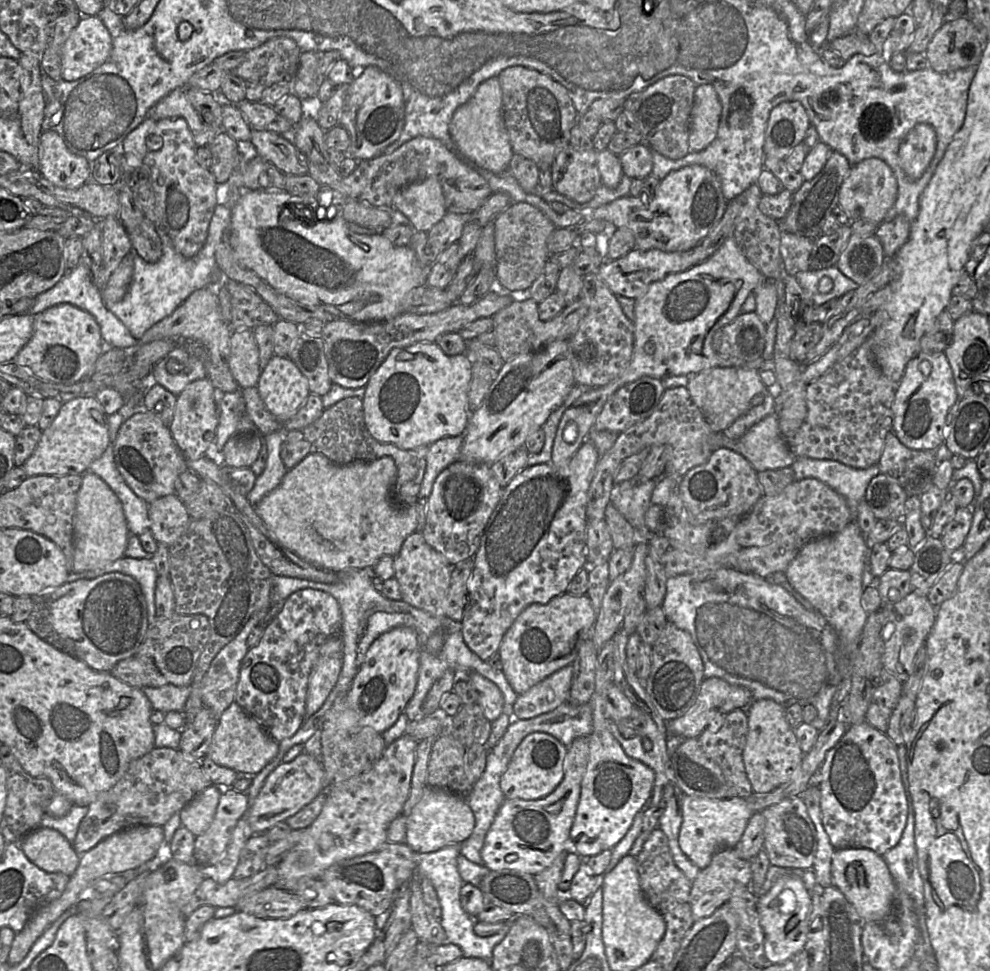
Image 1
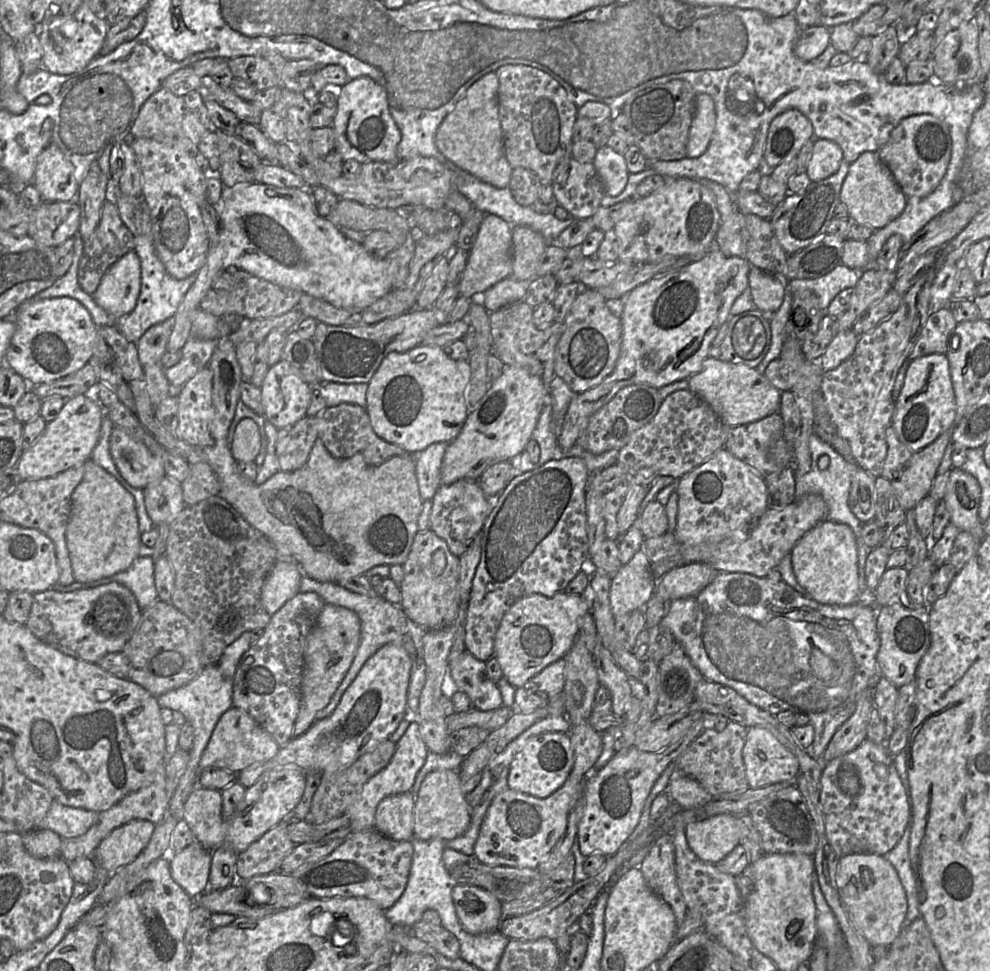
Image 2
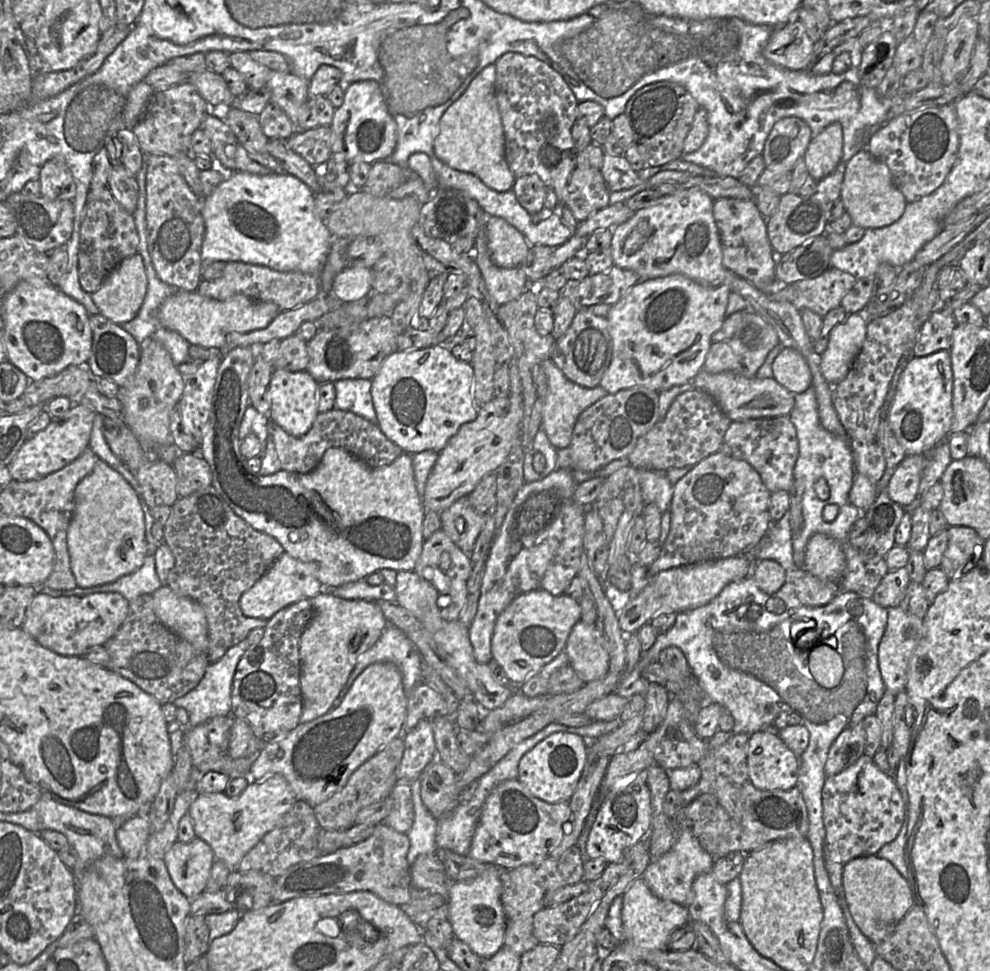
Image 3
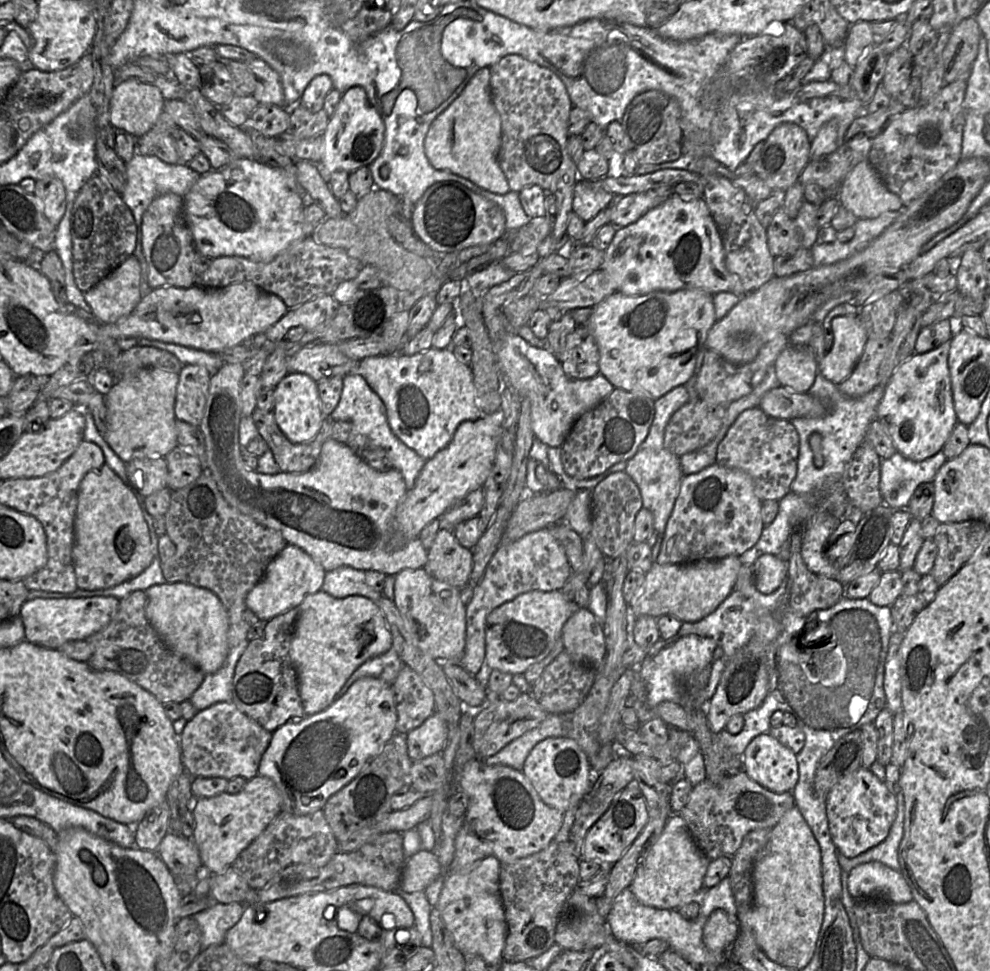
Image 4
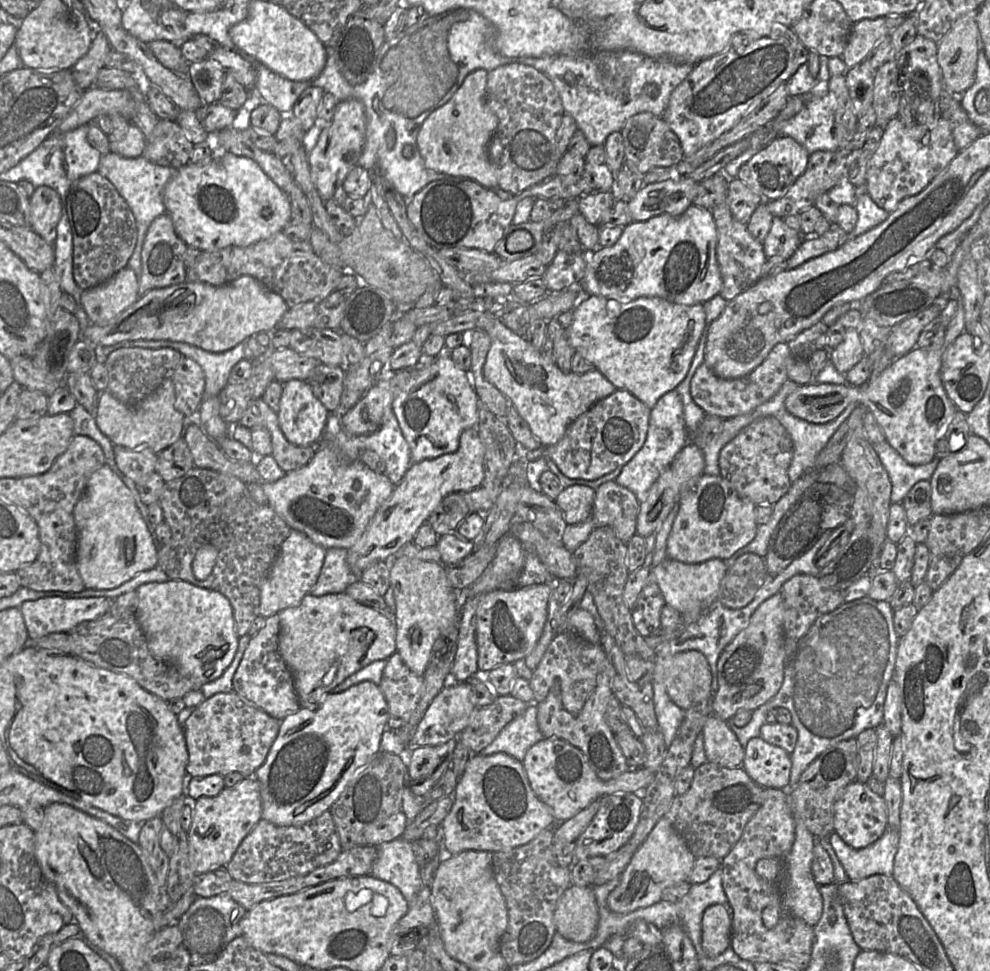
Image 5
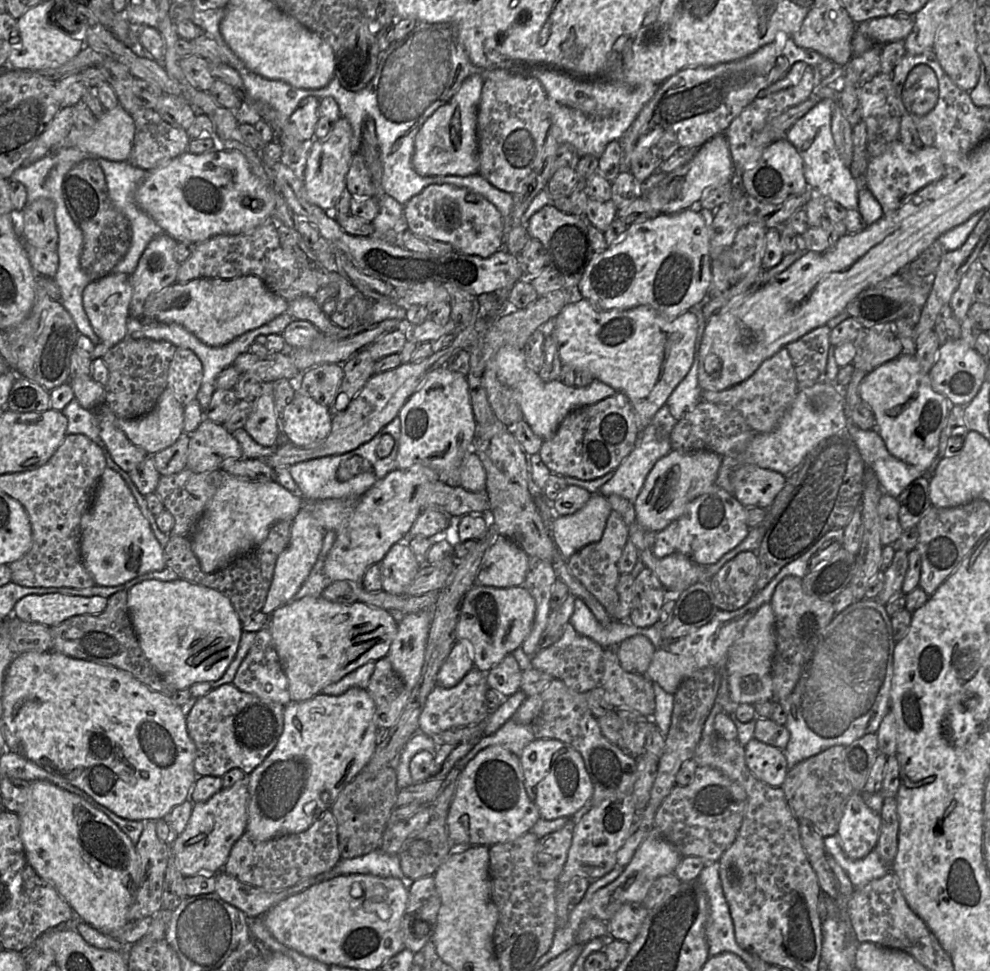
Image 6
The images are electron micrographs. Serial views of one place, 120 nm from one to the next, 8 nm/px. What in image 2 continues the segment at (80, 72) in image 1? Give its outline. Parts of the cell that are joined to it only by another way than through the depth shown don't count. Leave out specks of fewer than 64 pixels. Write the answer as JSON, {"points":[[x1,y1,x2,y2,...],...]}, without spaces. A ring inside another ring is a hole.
{"points":[[83,2,71,15,59,13,48,20,43,20,38,27,43,67,59,75,70,75,81,71,101,53,109,26,102,15,95,14]]}

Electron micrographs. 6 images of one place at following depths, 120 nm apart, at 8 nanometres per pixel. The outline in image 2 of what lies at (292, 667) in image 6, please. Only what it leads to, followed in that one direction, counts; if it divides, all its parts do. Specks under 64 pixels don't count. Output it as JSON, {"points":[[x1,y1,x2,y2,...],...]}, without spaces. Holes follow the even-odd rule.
{"points":[[325,603,315,627,305,640,301,700,293,737,304,734,318,720,318,714,329,704,354,660,360,635,361,624,354,611]]}

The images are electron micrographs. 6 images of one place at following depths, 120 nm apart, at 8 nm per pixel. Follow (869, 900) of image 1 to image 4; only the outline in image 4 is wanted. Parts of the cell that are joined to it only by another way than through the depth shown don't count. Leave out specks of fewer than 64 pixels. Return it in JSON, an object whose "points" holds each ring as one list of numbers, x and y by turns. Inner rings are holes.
{"points":[[867,862,854,867,848,874,848,890,855,900,880,897,896,904,913,900,902,873,881,862]]}

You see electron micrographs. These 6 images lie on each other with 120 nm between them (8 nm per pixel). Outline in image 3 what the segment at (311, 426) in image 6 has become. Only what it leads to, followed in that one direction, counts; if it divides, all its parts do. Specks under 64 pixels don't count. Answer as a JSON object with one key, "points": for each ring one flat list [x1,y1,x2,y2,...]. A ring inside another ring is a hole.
{"points":[[273,369,267,386,270,396,268,417,294,437,305,435,311,428,318,412,317,390,319,383,306,371,291,372,284,369]]}

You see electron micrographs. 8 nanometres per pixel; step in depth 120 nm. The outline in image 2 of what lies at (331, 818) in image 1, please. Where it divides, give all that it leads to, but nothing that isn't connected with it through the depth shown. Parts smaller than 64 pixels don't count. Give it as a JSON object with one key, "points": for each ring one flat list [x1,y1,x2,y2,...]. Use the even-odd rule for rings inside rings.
{"points":[[411,722,396,743,396,750,389,764,363,785,354,801,346,808,344,815,350,818,351,834,375,829,375,813,382,799,390,795,411,792,417,773,426,761,427,753,428,748,421,737,418,722]]}

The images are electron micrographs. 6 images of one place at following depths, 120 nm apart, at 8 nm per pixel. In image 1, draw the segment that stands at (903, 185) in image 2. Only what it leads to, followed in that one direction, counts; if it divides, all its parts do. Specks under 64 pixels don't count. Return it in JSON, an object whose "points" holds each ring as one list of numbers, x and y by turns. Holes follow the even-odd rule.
{"points":[[926,123,916,124,899,146,899,162,905,174,919,179,932,161,937,144,935,129]]}

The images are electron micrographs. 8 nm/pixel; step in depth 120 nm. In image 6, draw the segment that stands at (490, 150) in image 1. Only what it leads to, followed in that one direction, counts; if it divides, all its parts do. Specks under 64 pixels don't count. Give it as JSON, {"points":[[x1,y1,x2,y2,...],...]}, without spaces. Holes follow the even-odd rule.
{"points":[[474,74,466,78,454,96,436,109,415,136,412,164,422,176,478,174,480,161,477,138,477,114,484,79]]}

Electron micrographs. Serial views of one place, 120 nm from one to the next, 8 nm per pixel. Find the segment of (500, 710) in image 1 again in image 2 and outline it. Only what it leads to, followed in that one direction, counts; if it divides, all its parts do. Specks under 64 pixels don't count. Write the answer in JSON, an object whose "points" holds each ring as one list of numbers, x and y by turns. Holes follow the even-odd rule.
{"points":[[464,651,451,665,448,663,449,684,465,692,480,711,491,711,502,706,501,692,487,675,486,662]]}

